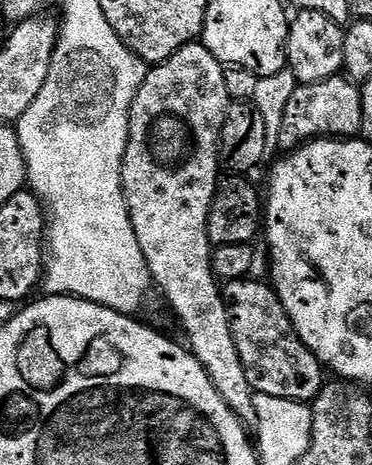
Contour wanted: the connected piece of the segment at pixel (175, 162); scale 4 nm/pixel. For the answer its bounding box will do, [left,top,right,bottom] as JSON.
[122,42,257,426]

